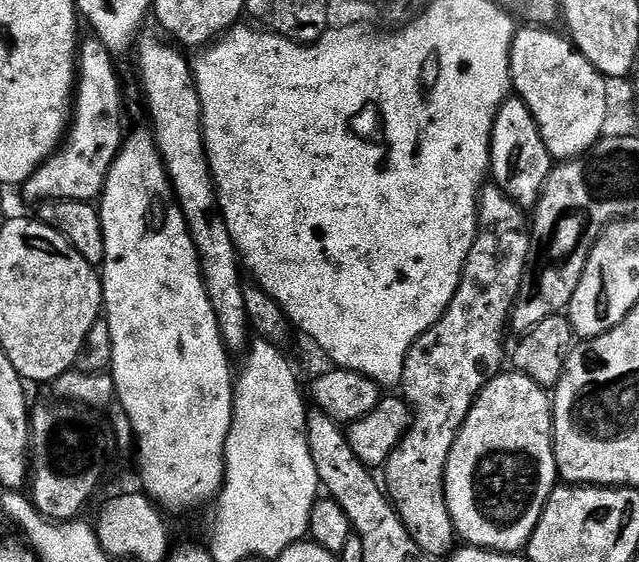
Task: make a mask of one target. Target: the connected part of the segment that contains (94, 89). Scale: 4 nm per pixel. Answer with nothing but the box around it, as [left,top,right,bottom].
[23,38,123,202]

